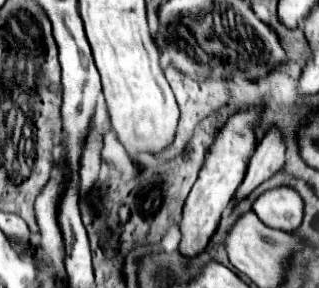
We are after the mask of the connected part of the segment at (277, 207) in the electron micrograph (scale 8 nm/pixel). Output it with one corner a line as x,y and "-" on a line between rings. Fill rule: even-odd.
277,186
261,194
253,202
253,210
263,224
283,232
293,232
303,218
303,200
293,188

